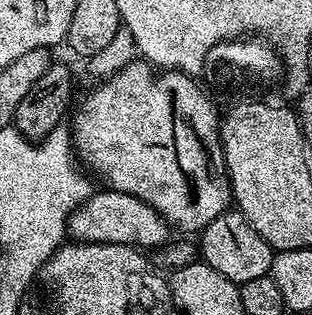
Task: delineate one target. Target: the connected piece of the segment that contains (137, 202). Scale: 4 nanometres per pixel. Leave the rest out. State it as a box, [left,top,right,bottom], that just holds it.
[67,187,170,251]

